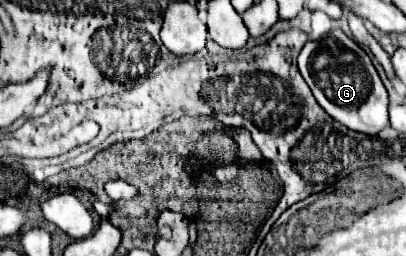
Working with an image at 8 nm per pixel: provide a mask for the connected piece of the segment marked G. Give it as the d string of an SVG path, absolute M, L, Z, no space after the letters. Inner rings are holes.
M333 29L321 41L307 41L299 53L299 71L311 87L317 103L347 129L377 135L389 123L387 89L381 83L371 57L341 29Z

